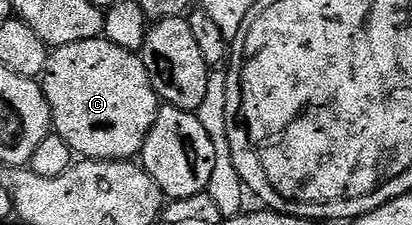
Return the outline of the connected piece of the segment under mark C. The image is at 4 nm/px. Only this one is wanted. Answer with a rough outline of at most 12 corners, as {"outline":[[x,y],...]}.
{"outline":[[103,36],[55,47],[54,133],[135,159],[162,105],[143,57]]}

